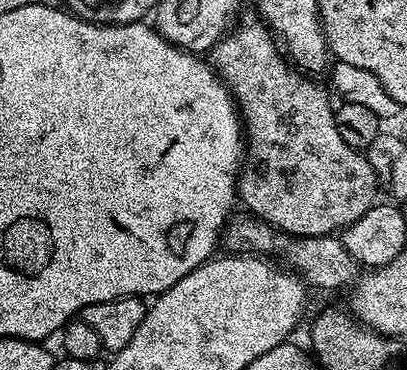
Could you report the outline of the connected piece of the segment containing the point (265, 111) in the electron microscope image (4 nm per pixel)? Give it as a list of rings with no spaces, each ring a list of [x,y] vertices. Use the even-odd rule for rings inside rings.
[[[254,17],[249,23],[235,24],[234,30],[218,40],[216,46],[210,52],[210,66],[224,86],[232,92],[233,99],[236,100],[237,108],[240,112],[243,130],[246,132],[246,158],[243,160],[240,174],[236,176],[236,189],[238,199],[241,204],[245,203],[249,207],[251,214],[255,218],[264,220],[265,223],[275,227],[277,231],[290,236],[331,236],[333,233],[343,232],[345,227],[350,226],[354,221],[358,221],[368,212],[368,210],[377,202],[378,184],[374,169],[370,169],[370,161],[367,154],[361,153],[357,148],[346,145],[342,141],[341,135],[336,128],[336,112],[334,103],[328,100],[329,92],[319,87],[315,83],[315,78],[301,73],[285,56],[278,46],[278,40],[271,30],[259,18]]]

